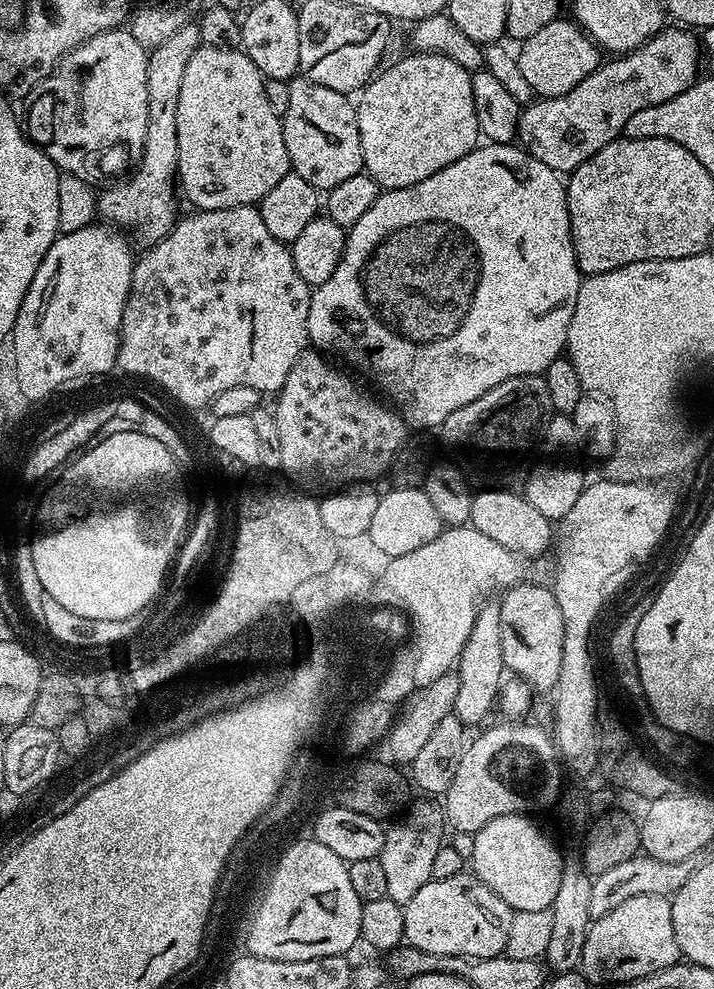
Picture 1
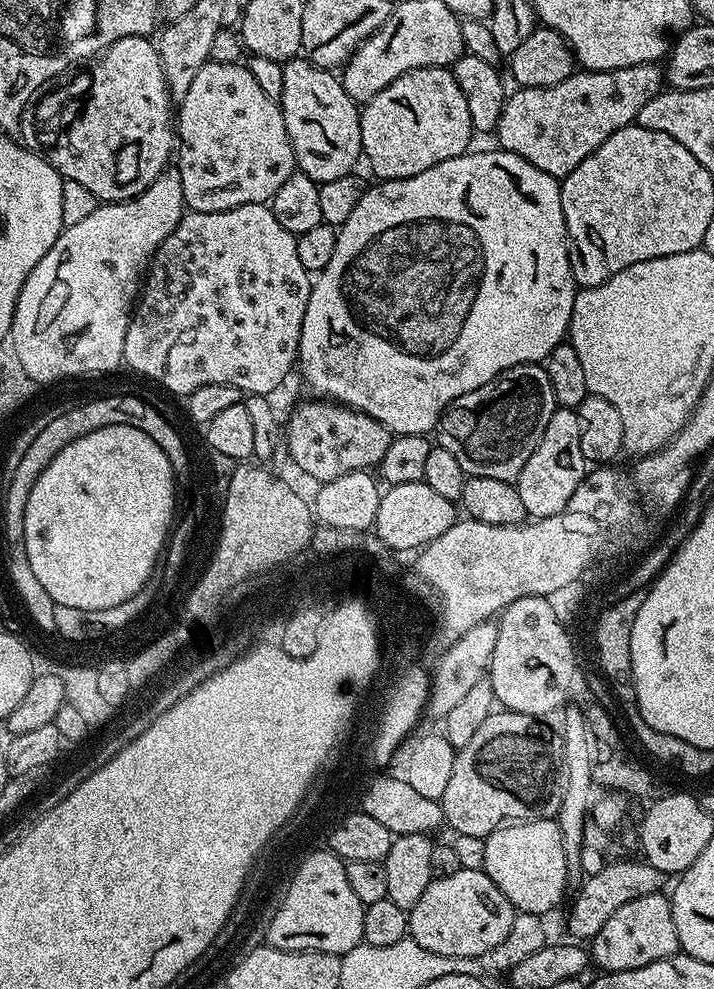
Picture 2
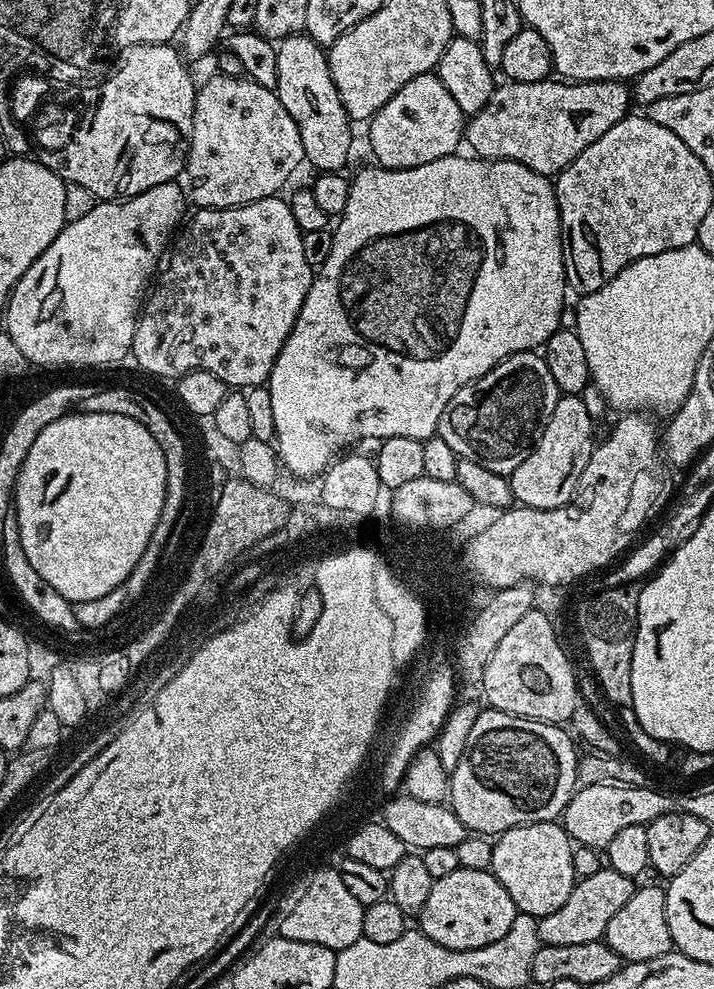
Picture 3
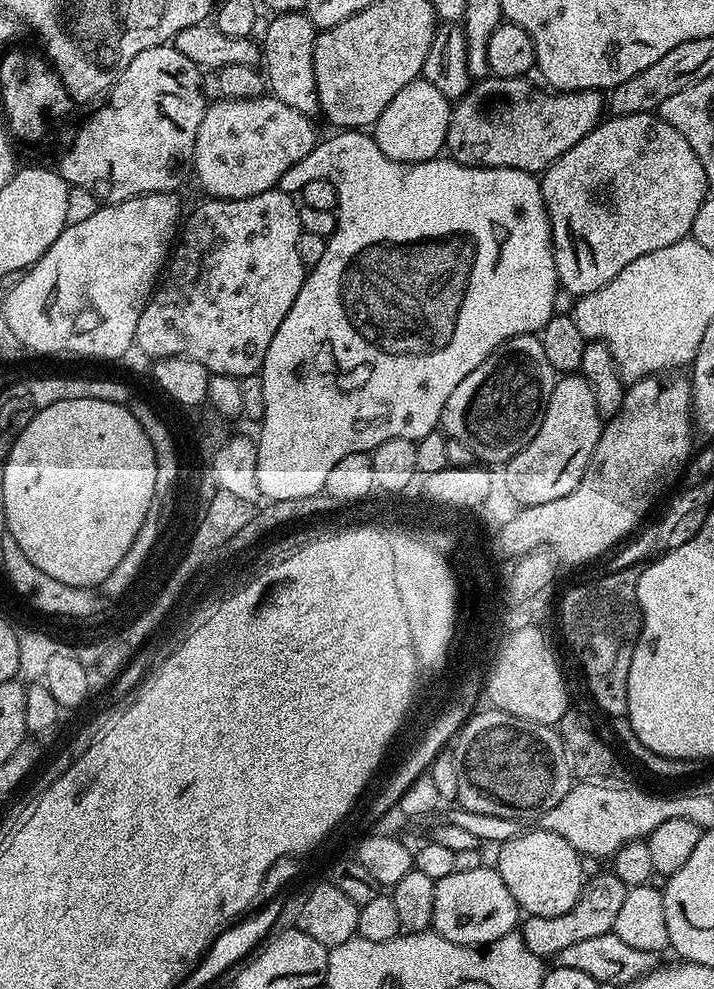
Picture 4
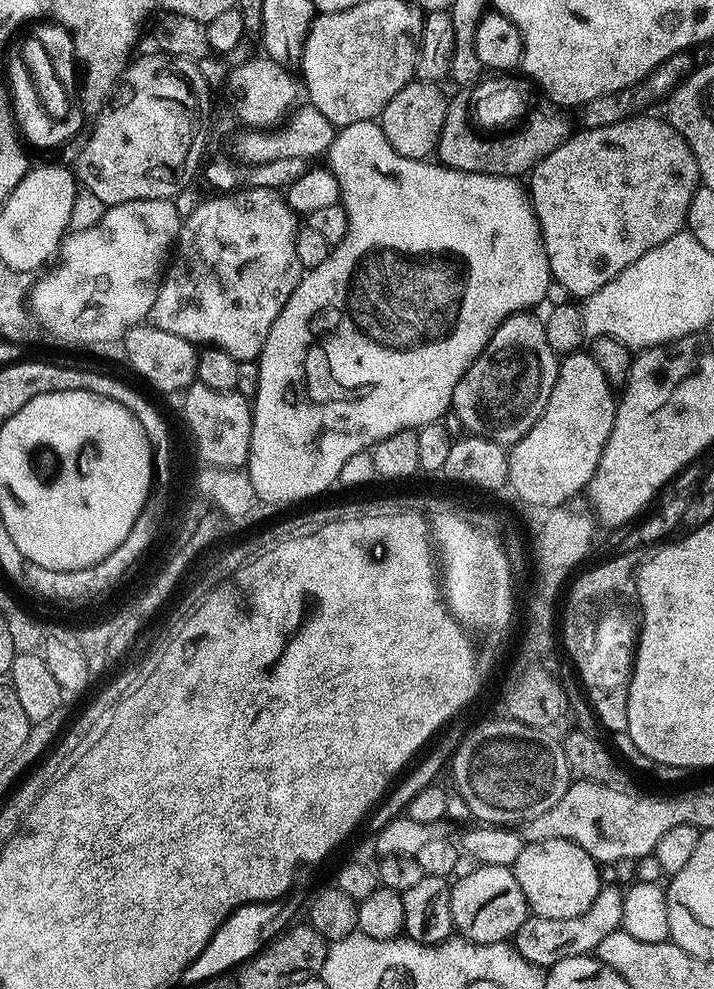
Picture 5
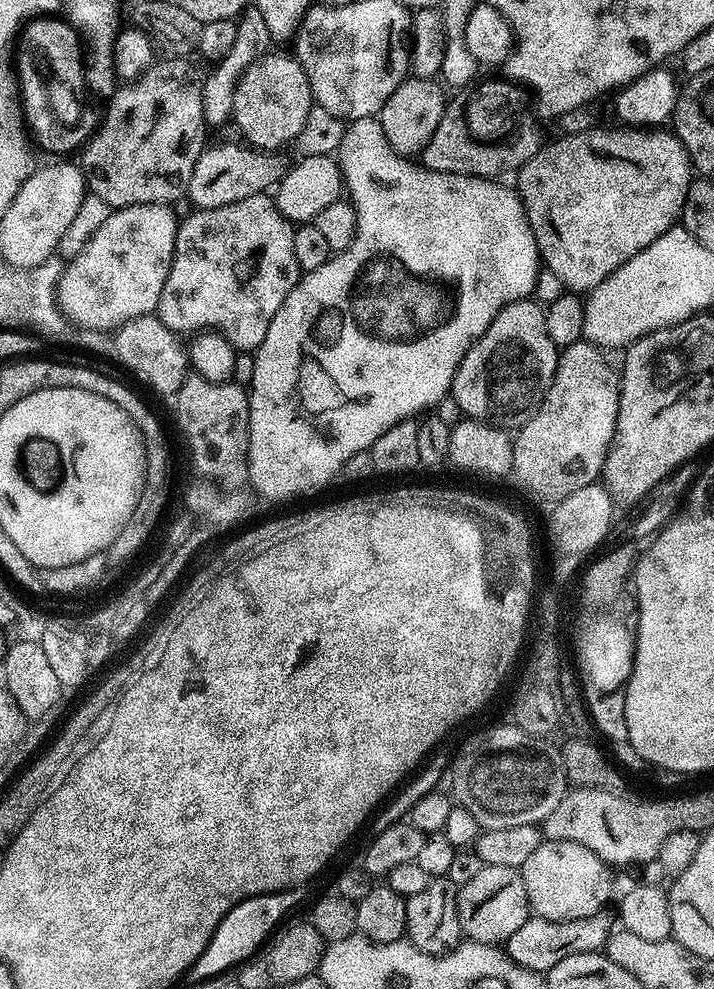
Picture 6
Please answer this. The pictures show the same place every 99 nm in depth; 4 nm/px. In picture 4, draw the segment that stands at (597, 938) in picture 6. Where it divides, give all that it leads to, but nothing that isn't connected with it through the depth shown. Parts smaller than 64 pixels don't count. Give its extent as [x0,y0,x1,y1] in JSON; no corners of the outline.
[522,874,626,958]

